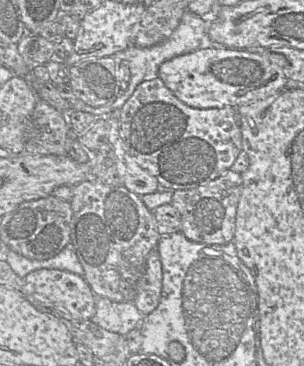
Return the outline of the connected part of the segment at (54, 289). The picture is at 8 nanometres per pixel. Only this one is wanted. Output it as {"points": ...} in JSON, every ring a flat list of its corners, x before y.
{"points":[[39,269,24,277,27,289,38,293,73,317,91,320,96,313,96,295,83,276,59,269]]}

